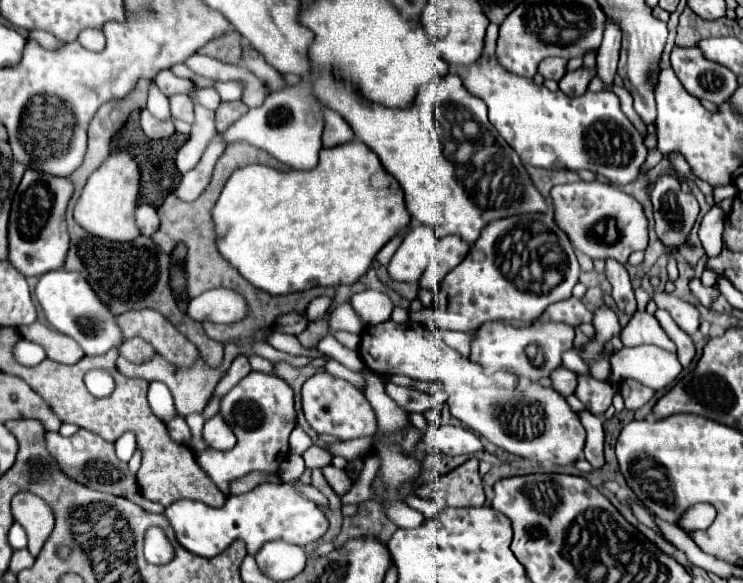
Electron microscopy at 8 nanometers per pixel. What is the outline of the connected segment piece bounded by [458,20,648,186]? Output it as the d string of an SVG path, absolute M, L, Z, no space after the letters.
M608 20L604 40L596 54L596 76L606 84L600 92L586 92L578 98L566 98L560 90L550 92L546 86L534 86L530 78L506 72L496 58L490 62L476 60L472 66L460 66L468 90L474 90L488 106L488 118L500 136L516 150L524 164L538 168L592 170L608 178L614 186L626 186L640 176L646 160L644 136L620 110L618 96L610 90L616 76L622 32Z

